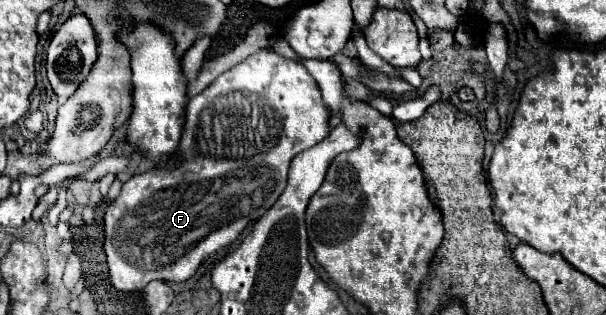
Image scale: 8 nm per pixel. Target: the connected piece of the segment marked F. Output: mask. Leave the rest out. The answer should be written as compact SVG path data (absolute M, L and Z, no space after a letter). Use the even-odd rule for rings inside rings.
M262 48L262 50L254 52L244 62L236 64L232 70L220 74L204 92L200 92L198 96L194 96L188 102L186 122L184 122L182 140L180 140L180 148L178 148L180 160L170 160L168 164L156 166L156 168L152 168L146 174L132 176L122 186L122 192L120 192L118 200L114 200L108 206L108 210L104 214L104 224L106 224L106 244L104 244L104 250L106 250L106 258L108 258L112 286L116 290L120 290L120 292L138 292L138 290L142 290L152 280L164 280L164 282L184 282L184 280L188 280L196 272L196 268L200 266L200 262L206 256L210 256L212 252L216 252L222 246L228 246L230 242L234 242L250 222L258 220L264 212L270 210L270 206L278 200L278 196L282 194L282 190L286 186L286 176L288 176L290 160L296 154L312 148L314 144L318 144L322 138L328 136L328 132L330 132L330 128L328 128L328 116L330 114L328 114L328 108L322 102L320 88L314 82L314 78L308 76L306 68L302 64L294 62L294 60L288 60L288 58L284 58L284 56L268 50L268 48Z

